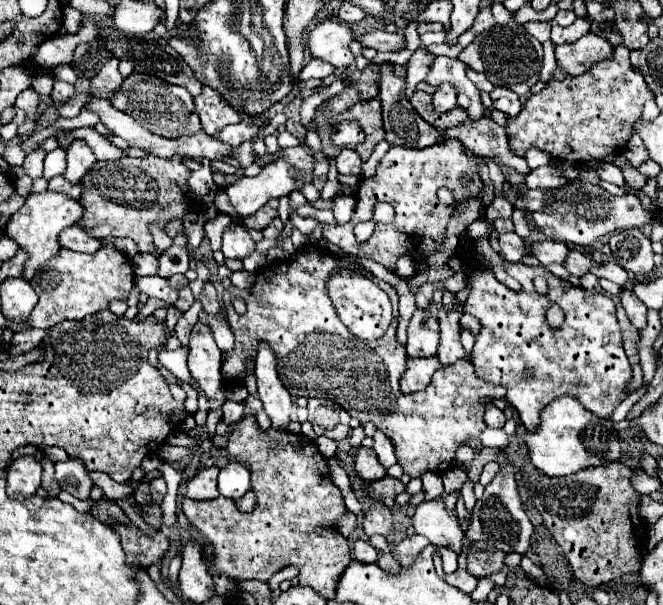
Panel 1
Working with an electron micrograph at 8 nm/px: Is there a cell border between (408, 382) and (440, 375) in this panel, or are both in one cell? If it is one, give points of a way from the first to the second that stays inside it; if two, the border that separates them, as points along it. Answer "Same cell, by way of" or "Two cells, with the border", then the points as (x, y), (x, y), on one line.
Two cells, with the border (409, 357), (406, 360), (406, 370), (404, 370), (399, 381), (401, 391), (404, 394), (425, 392), (426, 388), (431, 384), (433, 375), (440, 369)

